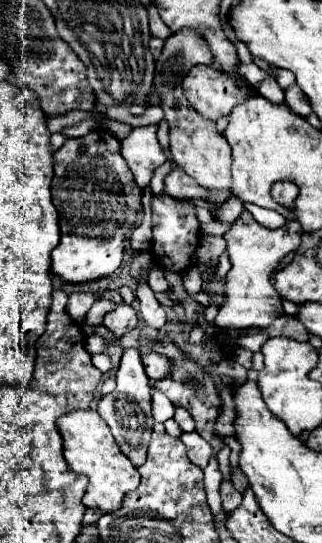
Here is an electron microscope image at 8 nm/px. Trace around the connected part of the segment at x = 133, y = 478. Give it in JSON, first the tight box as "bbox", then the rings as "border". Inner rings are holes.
{"bbox":[56,409,140,513],"border":[[[86,409],[86,411],[66,413],[64,417],[60,417],[60,421],[56,421],[56,425],[64,441],[64,457],[68,465],[76,473],[82,473],[88,477],[88,487],[82,497],[82,503],[86,507],[94,507],[104,513],[116,511],[122,505],[124,495],[138,487],[140,473],[132,465],[132,461],[120,451],[104,419],[98,415],[98,411]]]}

